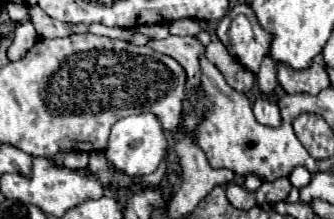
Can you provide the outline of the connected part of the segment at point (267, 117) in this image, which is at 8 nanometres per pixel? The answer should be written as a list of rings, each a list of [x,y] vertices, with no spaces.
[[[259,97],[253,105],[253,113],[261,125],[267,125],[267,127],[279,127],[281,125],[281,115],[279,115],[279,107],[277,107],[275,99]]]

